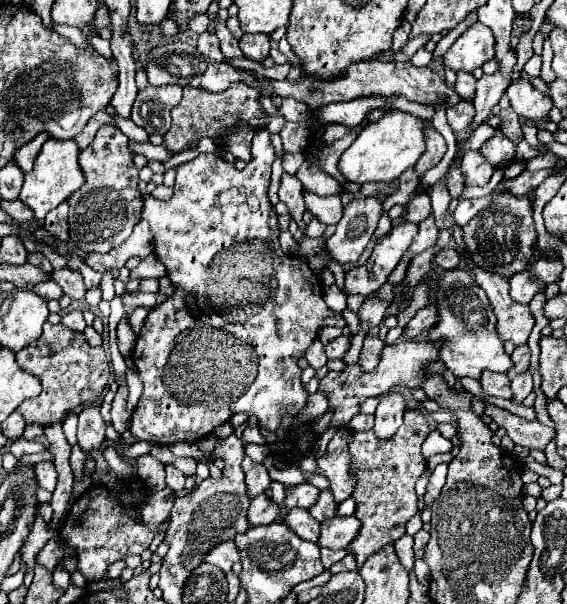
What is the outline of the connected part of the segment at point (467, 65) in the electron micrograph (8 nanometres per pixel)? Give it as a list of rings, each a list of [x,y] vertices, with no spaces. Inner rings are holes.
[[[477,21],[447,49],[443,61],[447,69],[471,73],[473,69],[483,67],[485,61],[493,59],[493,55],[495,55],[493,33],[487,25],[481,25]]]

